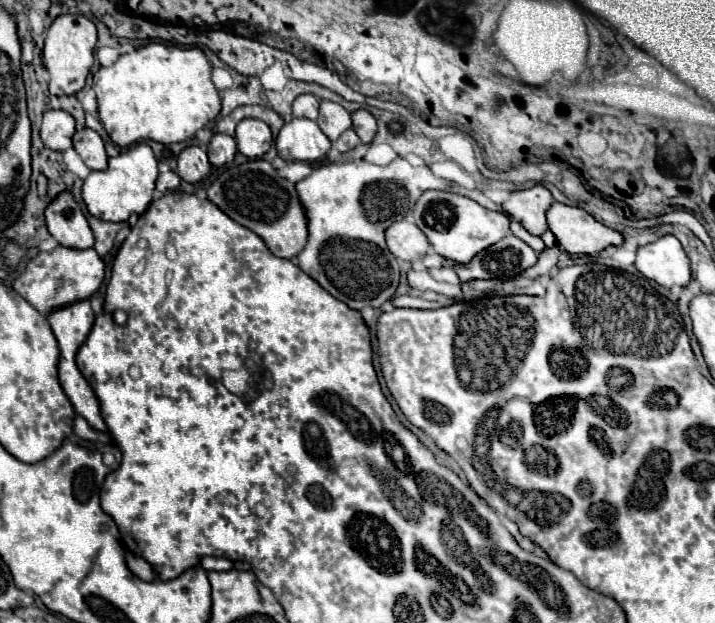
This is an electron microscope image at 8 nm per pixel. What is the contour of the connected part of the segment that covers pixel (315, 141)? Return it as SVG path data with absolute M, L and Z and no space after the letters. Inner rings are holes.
M293 118L281 128L275 146L277 146L277 154L285 162L293 162L293 160L317 162L327 154L331 142L321 132L317 122L307 118Z

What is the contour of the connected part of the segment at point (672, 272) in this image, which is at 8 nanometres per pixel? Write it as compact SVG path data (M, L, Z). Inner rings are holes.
M665 234L637 252L637 270L659 286L687 286L691 282L691 264L681 242Z

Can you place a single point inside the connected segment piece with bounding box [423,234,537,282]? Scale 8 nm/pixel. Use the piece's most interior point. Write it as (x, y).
(510, 256)

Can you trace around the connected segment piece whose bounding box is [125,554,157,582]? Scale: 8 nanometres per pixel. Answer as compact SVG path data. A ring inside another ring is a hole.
M127 554L127 556L125 556L125 560L127 560L127 568L129 568L137 578L141 578L141 580L145 580L145 582L151 582L151 580L155 580L155 578L157 578L157 576L155 576L155 572L151 570L151 566L149 566L141 556Z

